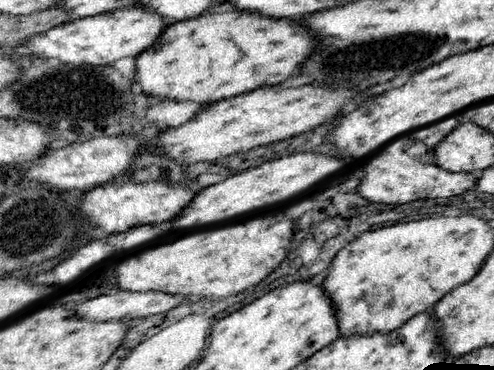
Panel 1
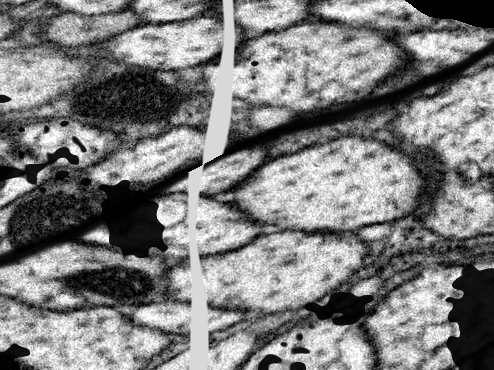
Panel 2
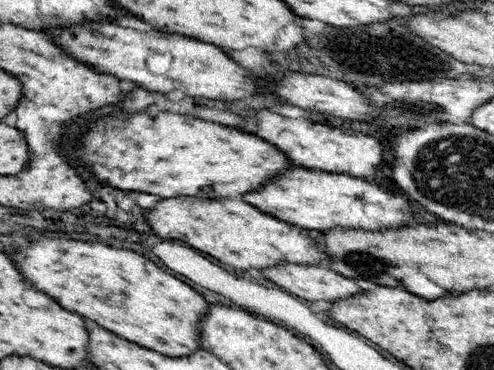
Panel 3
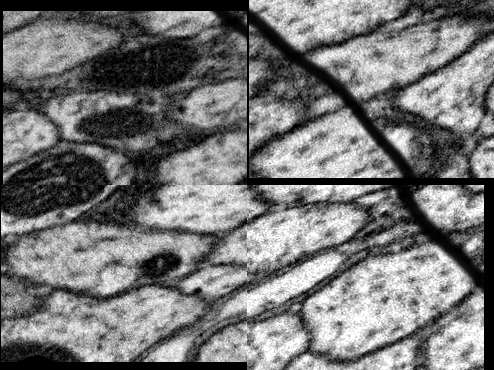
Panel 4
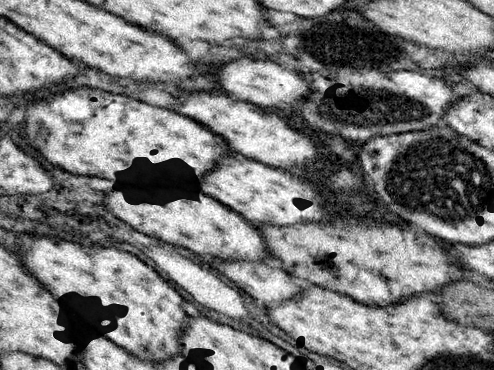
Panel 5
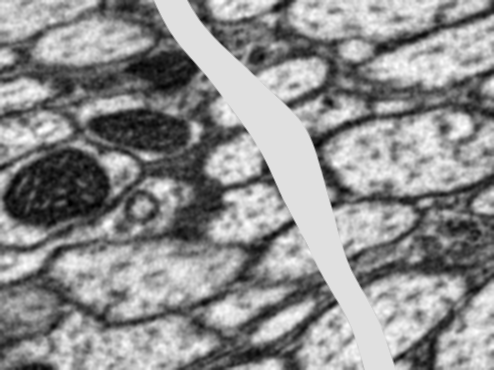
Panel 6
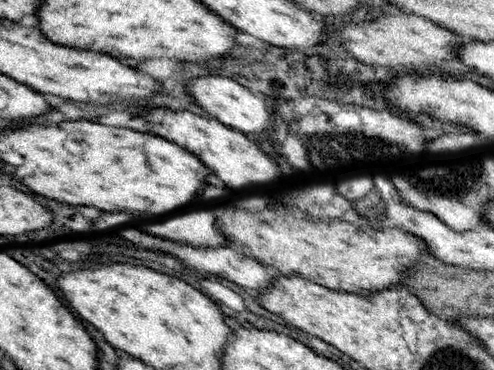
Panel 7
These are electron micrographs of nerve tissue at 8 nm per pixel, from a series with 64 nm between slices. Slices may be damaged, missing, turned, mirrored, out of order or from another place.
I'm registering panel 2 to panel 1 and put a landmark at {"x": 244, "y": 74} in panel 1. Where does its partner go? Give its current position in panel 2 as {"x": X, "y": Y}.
{"x": 313, "y": 89}

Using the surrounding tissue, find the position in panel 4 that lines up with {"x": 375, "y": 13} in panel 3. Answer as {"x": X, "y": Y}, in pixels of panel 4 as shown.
{"x": 133, "y": 28}

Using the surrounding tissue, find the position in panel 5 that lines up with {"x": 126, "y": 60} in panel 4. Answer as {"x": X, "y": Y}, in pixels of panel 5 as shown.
{"x": 374, "y": 38}

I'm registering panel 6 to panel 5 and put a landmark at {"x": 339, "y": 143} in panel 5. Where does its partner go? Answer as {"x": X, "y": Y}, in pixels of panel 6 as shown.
{"x": 157, "y": 164}

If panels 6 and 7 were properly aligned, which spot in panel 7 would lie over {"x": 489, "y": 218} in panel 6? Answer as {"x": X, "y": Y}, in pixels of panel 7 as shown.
{"x": 36, "y": 233}

